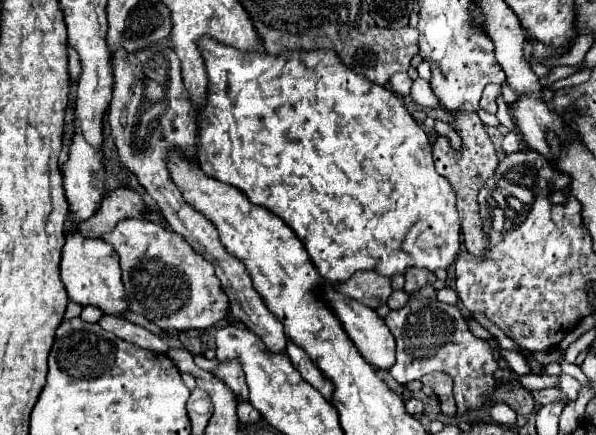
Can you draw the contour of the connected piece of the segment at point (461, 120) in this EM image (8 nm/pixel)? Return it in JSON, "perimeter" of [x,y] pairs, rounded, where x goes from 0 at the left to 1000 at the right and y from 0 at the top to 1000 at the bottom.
{"perimeter":[[[763,260],[760,269],[763,269],[760,283],[767,292],[767,306],[770,306],[773,324],[777,324],[777,338],[773,338],[773,347],[763,347],[753,333],[750,315],[733,315],[733,329],[727,333],[727,366],[730,366],[733,393],[740,402],[747,402],[747,411],[767,439],[767,485],[770,485],[773,531],[777,531],[784,577],[790,577],[794,586],[810,586],[820,549],[810,536],[810,517],[807,517],[807,503],[804,503],[800,444],[814,425],[814,416],[831,398],[837,366],[834,366],[834,347],[824,329],[824,320],[820,320],[820,310],[817,310],[817,297],[810,292],[800,260]]]}

